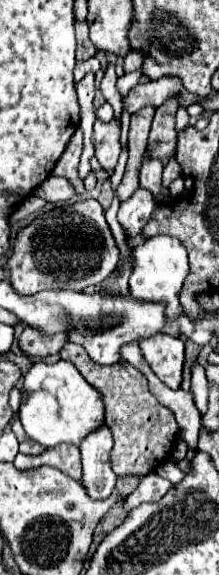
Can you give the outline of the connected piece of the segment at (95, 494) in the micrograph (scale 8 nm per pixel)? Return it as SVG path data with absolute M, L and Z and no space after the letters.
M106 425L90 433L80 445L82 485L92 499L110 497L116 485L116 475L110 469L110 449L112 449L112 433Z

